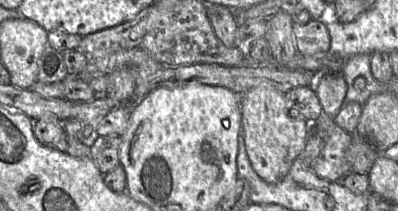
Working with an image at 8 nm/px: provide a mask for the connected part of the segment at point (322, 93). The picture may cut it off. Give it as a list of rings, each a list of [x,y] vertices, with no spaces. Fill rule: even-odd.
[[[326,73],[317,80],[316,94],[323,113],[333,118],[343,104],[347,93],[347,83],[340,73]]]

